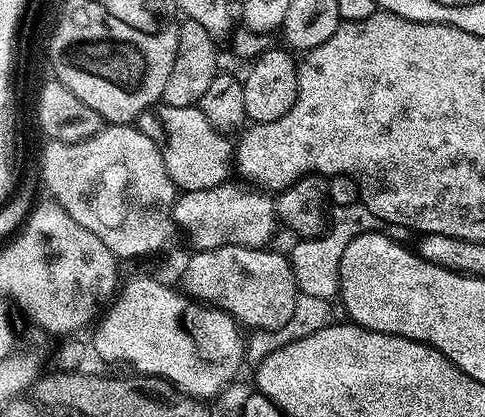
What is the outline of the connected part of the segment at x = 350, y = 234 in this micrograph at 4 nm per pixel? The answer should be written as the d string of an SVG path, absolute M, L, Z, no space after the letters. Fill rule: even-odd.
M363 203L353 206L334 207L331 212L330 230L321 237L303 238L289 251L291 268L294 270L296 289L301 293L325 300L338 295L339 262L343 248L360 236L361 233L376 231L380 220L376 218L370 207Z

